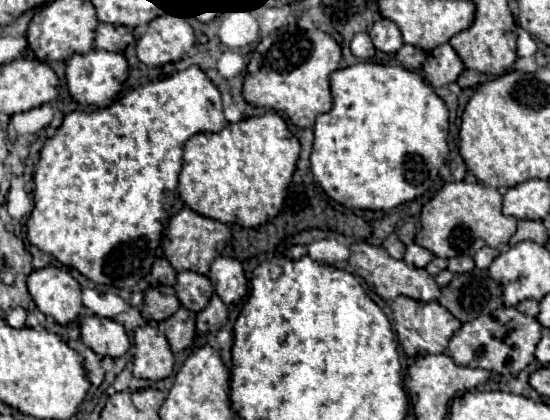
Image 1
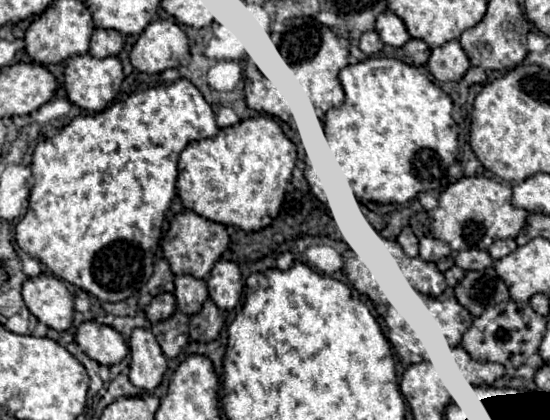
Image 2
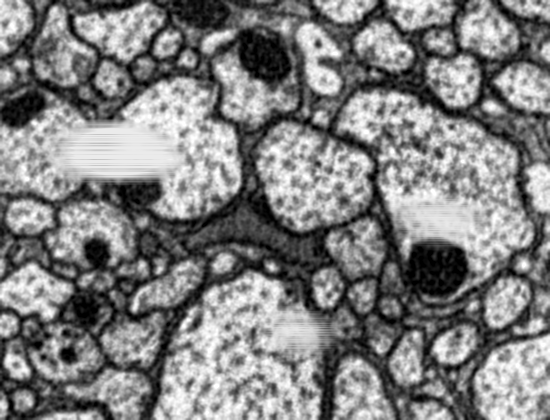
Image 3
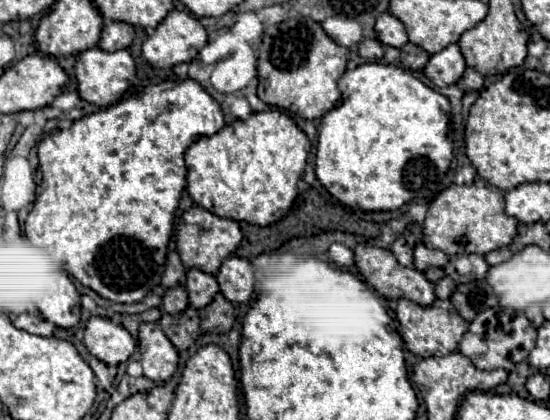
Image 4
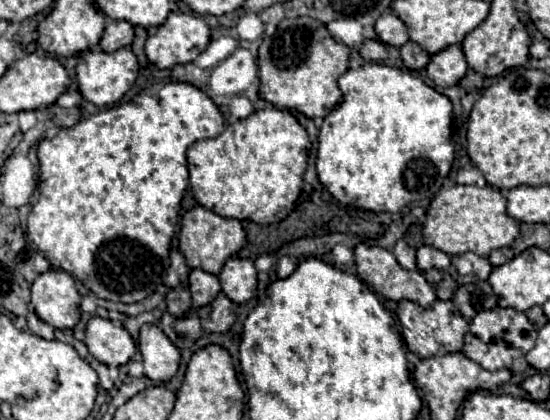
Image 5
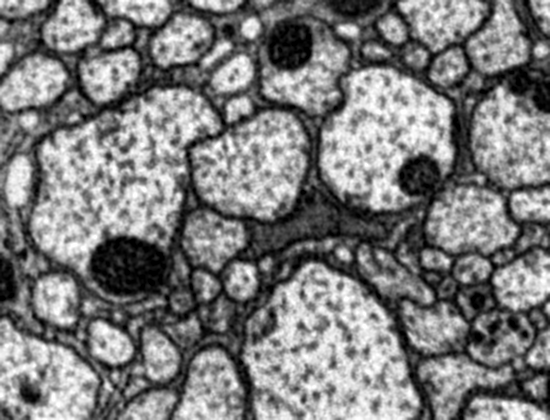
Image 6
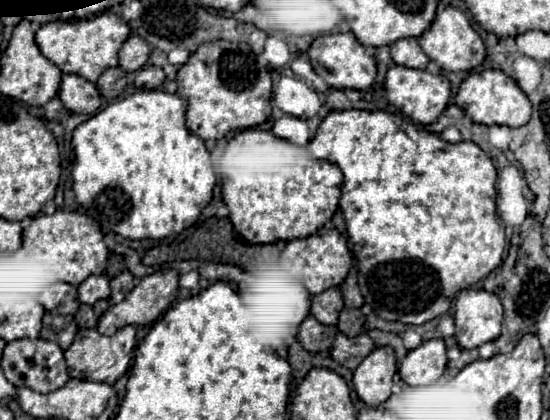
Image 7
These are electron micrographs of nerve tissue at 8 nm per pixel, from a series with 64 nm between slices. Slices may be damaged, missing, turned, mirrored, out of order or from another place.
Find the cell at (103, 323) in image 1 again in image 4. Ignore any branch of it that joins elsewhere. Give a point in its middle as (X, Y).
(113, 344)

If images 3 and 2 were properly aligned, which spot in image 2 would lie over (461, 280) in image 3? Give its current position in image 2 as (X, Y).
(93, 280)

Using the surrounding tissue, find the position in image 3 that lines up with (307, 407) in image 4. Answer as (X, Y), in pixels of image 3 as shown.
(257, 417)

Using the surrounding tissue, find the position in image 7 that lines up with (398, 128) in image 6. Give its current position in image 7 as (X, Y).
(132, 154)

